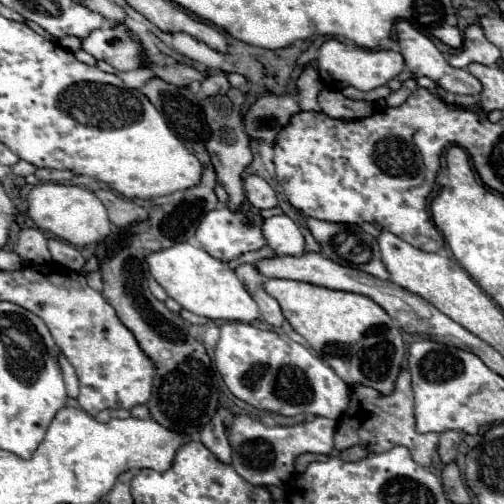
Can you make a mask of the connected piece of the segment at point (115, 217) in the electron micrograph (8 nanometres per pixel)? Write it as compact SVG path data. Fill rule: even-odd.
M98 189L98 191L94 191L94 195L104 203L108 217L110 217L110 223L116 227L126 227L134 221L144 221L148 217L140 205L136 205L134 201L128 201L112 191Z

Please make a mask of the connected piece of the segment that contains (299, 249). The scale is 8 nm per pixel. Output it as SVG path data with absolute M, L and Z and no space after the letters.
M270 217L262 225L262 235L266 243L276 251L276 255L302 255L304 253L304 237L296 223L286 217Z

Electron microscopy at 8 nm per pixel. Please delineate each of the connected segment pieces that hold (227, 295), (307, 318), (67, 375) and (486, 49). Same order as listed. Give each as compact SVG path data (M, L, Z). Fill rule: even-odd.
M176 243L176 247L168 247L164 251L156 251L146 257L150 275L158 281L158 285L182 305L196 315L206 319L224 319L224 321L254 321L260 317L260 309L256 301L248 295L244 285L236 279L234 269L226 263L214 259L204 249L190 243Z
M268 279L264 289L278 301L292 329L300 333L318 355L322 355L326 347L326 363L344 383L350 387L372 387L380 395L394 391L394 381L404 359L404 341L394 319L390 319L380 305L364 295L332 291L290 279Z
M60 353L58 355L58 363L62 367L62 373L64 373L64 385L66 385L66 391L68 391L68 397L78 397L78 379L76 379L76 373L74 373L74 367L68 363L68 359Z
M470 25L464 33L464 45L458 53L450 57L450 65L464 69L468 63L494 65L498 59L500 59L500 49L484 37L482 27Z

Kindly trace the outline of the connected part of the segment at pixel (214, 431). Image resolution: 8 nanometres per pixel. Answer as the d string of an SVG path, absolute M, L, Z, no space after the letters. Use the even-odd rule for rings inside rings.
M218 409L214 419L202 429L200 441L222 461L230 463L230 445L226 439L226 427L232 421L232 413L226 409Z

